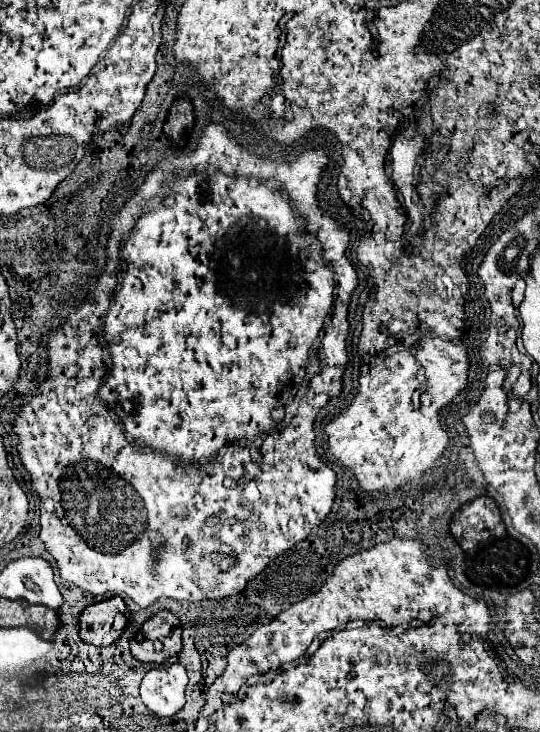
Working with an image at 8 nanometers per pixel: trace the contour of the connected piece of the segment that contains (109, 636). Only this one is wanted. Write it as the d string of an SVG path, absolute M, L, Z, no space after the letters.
M113 596L109 600L101 600L97 604L89 604L81 614L79 614L79 636L83 642L93 644L93 646L109 646L113 644L121 632L111 628L111 622L115 614L125 614L129 616L129 610L123 602L123 598Z

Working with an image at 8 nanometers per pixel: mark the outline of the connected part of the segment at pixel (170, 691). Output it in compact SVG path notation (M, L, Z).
M181 664L153 668L141 682L141 700L157 716L173 716L185 704L187 672Z

